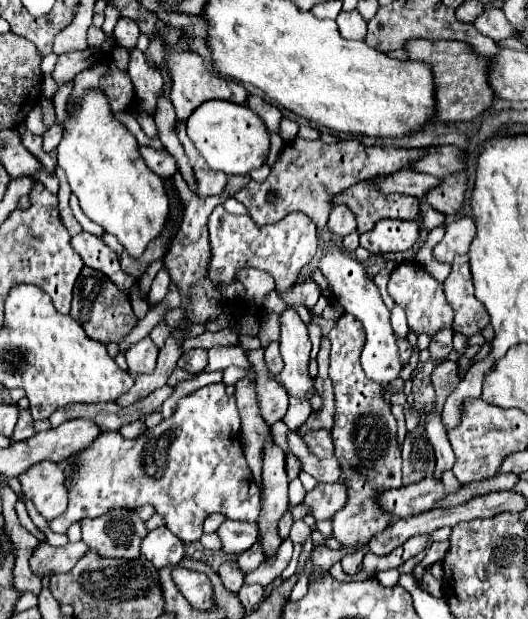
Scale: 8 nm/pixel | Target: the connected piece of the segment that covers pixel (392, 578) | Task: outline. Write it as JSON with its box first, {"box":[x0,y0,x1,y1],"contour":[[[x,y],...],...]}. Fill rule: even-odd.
{"box":[376,568,400,587],"contour":[[[397,568],[379,572],[376,578],[385,587],[393,587],[398,583],[400,573]]]}

